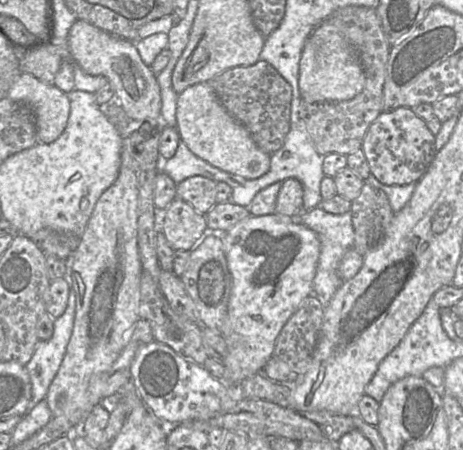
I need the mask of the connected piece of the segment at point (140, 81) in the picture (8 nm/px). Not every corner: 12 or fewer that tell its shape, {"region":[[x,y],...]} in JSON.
{"region":[[77,20],[68,50],[104,76],[132,121],[161,126],[156,75],[136,43]]}

